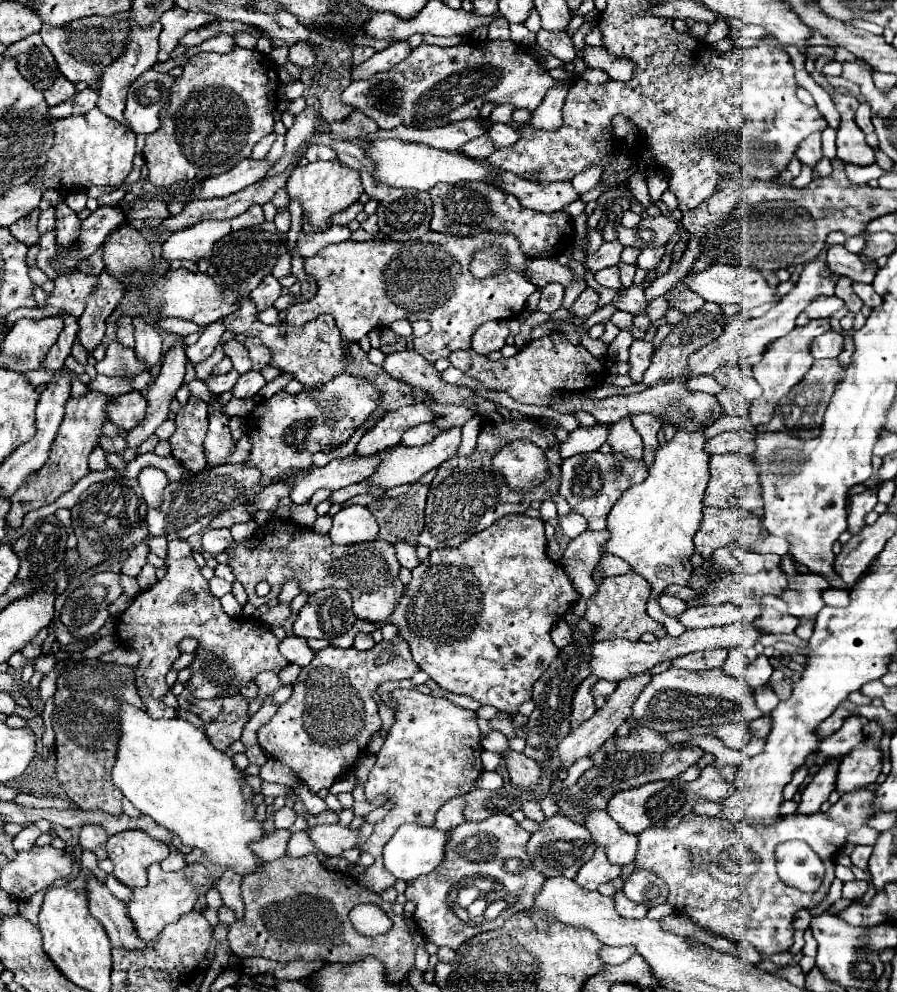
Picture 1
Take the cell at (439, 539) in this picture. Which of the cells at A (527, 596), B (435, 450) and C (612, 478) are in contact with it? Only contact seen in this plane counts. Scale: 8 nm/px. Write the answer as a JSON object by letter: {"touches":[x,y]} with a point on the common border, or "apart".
{"A":{"touches":[478,532]},"B":{"touches":[446,460]},"C":{"touches":[559,476]}}

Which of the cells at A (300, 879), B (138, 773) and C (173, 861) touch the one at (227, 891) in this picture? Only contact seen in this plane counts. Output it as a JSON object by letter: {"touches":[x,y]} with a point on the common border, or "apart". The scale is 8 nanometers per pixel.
{"A":{"touches":[242,900]},"B":{"touches":[236,871]},"C":"apart"}

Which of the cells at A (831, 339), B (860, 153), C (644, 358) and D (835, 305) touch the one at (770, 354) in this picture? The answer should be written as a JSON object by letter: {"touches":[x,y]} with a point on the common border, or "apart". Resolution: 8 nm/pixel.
{"A":{"touches":[812,340]},"B":"apart","C":"apart","D":{"touches":[819,318]}}

